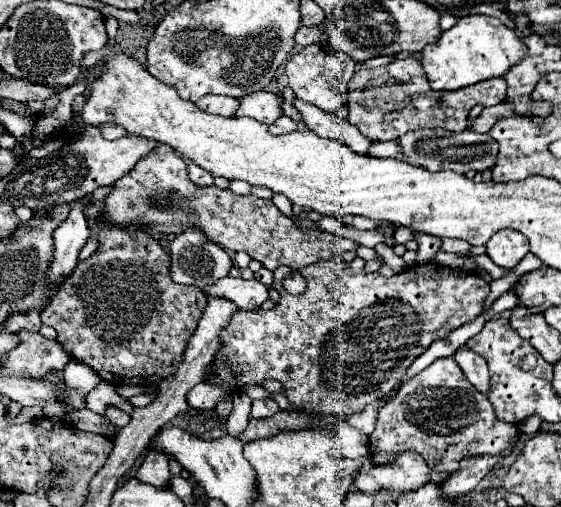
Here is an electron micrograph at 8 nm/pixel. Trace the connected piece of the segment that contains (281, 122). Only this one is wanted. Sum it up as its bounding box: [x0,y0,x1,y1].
[269,117,297,135]

